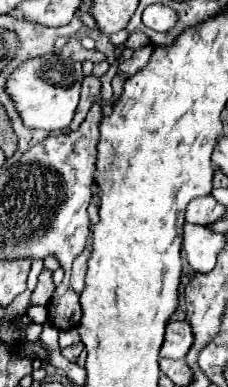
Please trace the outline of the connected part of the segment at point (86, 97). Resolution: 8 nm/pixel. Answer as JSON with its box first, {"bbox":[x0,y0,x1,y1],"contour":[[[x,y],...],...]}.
{"bbox":[71,76,101,130],"contour":[[[85,76],[83,86],[81,86],[81,102],[79,102],[79,108],[77,108],[75,118],[71,122],[71,130],[77,130],[79,124],[85,120],[89,108],[99,98],[99,88],[101,88],[101,84],[99,84],[99,78],[97,76]]]}

